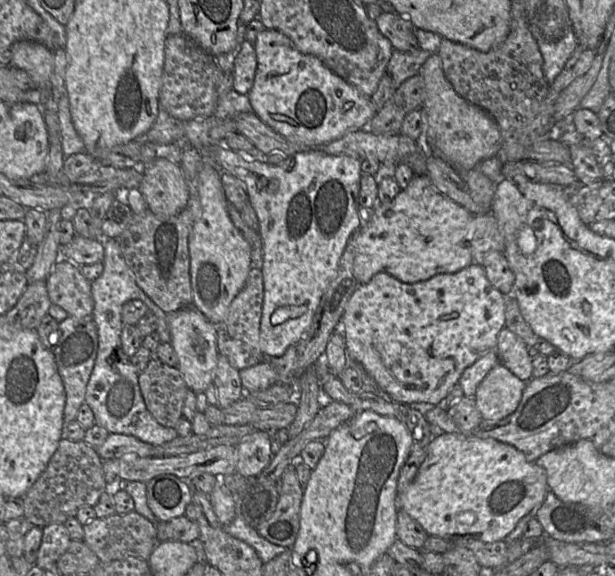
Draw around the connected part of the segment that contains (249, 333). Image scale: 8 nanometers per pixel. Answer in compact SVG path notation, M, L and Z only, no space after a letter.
M251 268L241 291L232 300L224 319L216 324L217 349L230 365L237 370L249 368L263 361L260 348L260 321L264 298L263 275L261 269Z

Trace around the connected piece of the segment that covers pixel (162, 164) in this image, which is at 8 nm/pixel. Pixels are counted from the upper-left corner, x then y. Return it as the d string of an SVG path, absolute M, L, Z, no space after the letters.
M155 157L138 186L147 208L157 216L180 213L188 201L188 191L179 164Z

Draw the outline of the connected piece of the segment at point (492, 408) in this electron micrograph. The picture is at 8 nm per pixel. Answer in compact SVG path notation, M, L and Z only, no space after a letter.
M501 363L479 384L474 396L476 407L485 421L499 421L518 407L525 385Z

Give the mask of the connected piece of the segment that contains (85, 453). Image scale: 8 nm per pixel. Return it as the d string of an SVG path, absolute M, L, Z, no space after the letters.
M62 437L44 472L22 497L24 518L33 527L64 524L69 518L76 518L82 506L94 507L105 491L111 488L105 481L102 459L95 449L84 441L73 442Z

